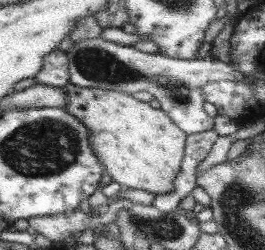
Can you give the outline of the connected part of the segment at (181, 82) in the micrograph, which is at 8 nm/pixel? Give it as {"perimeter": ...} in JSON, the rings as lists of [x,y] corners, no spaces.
{"perimeter":[[[80,39],[65,51],[69,63],[69,82],[85,88],[119,91],[128,95],[147,91],[162,107],[165,115],[186,135],[213,129],[213,119],[202,109],[202,86],[211,81],[246,82],[246,74],[238,73],[222,61],[211,59],[176,59],[169,56],[142,53],[132,46],[122,47],[110,41]]]}

